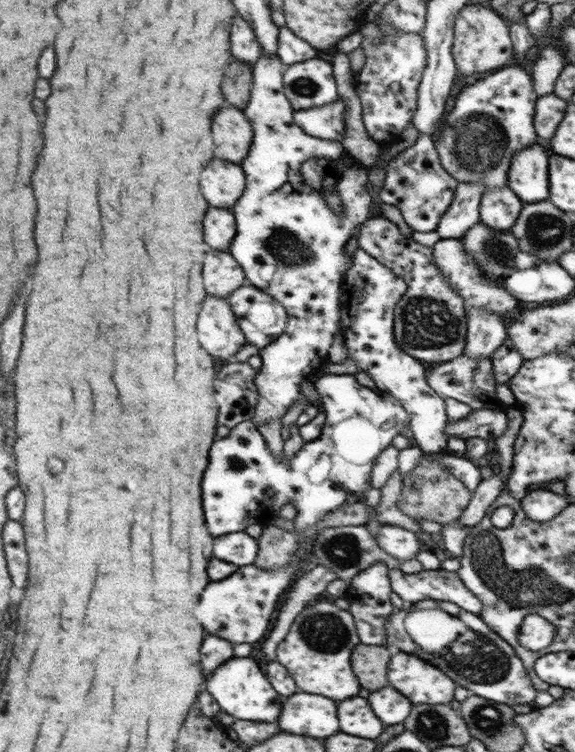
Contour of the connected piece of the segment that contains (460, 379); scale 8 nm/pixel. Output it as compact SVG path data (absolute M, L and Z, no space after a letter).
M462 354L453 360L446 361L446 363L431 364L427 369L428 386L442 397L455 398L465 402L473 408L473 411L478 410L478 408L490 407L505 412L508 408L496 397L497 384L494 382L490 359L472 359Z

